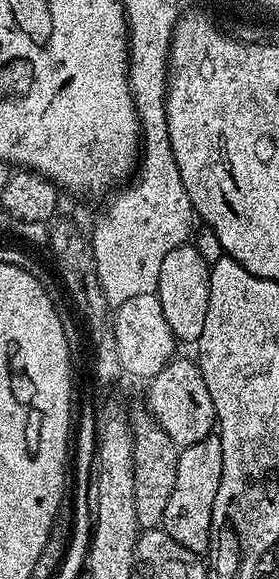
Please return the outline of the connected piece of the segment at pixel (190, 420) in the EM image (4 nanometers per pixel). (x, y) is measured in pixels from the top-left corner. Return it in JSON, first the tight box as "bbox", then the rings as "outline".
{"bbox":[147,356,216,449],"outline":[[[176,356],[168,362],[163,370],[149,381],[147,389],[147,405],[150,416],[155,418],[161,431],[173,439],[180,449],[193,443],[201,443],[201,439],[212,436],[216,428],[213,399],[209,399],[209,391],[205,388],[205,379],[201,376],[198,360]]]}

